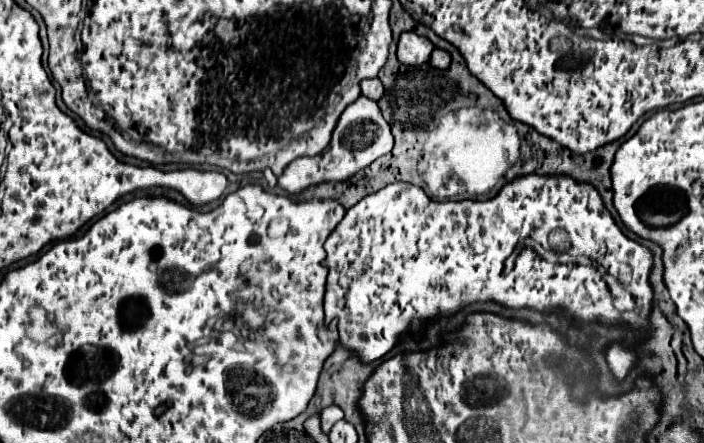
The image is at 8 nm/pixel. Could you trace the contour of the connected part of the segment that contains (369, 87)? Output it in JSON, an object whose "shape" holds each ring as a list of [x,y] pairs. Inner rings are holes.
{"shape":[[[370,78],[370,80],[362,80],[360,82],[360,88],[362,88],[362,94],[372,98],[372,100],[380,100],[382,94],[384,94],[384,86],[380,82],[380,78]]]}

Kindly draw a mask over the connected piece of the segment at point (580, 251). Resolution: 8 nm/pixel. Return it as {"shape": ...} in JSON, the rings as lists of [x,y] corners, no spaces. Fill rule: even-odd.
{"shape":[[[568,174],[516,176],[490,200],[460,202],[436,202],[430,200],[420,186],[394,182],[364,196],[358,204],[348,208],[342,222],[324,242],[324,250],[324,266],[328,268],[324,324],[328,326],[334,318],[338,320],[338,344],[354,354],[362,364],[370,364],[386,356],[402,340],[402,336],[410,336],[414,342],[420,342],[430,322],[452,318],[472,302],[496,302],[512,310],[532,308],[540,314],[562,316],[578,328],[590,322],[616,326],[618,320],[618,324],[624,324],[626,320],[614,308],[614,298],[604,280],[604,274],[618,276],[622,262],[632,266],[632,280],[622,288],[630,292],[638,304],[632,312],[634,316],[630,316],[626,324],[630,326],[630,332],[640,334],[638,342],[644,342],[650,336],[650,312],[654,306],[654,288],[650,284],[654,260],[652,250],[622,234],[606,210],[602,196],[590,182],[578,182]],[[554,228],[564,228],[570,234],[568,250],[556,252],[550,248],[548,232]],[[520,240],[526,240],[526,246],[518,252],[512,272],[504,276],[504,260],[514,252]]]}

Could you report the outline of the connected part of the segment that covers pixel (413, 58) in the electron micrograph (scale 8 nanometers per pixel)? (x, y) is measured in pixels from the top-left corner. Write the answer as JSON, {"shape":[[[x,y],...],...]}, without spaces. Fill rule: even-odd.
{"shape":[[[402,32],[398,42],[398,60],[406,66],[426,64],[430,60],[432,50],[434,44],[428,38],[418,36],[416,32]]]}

